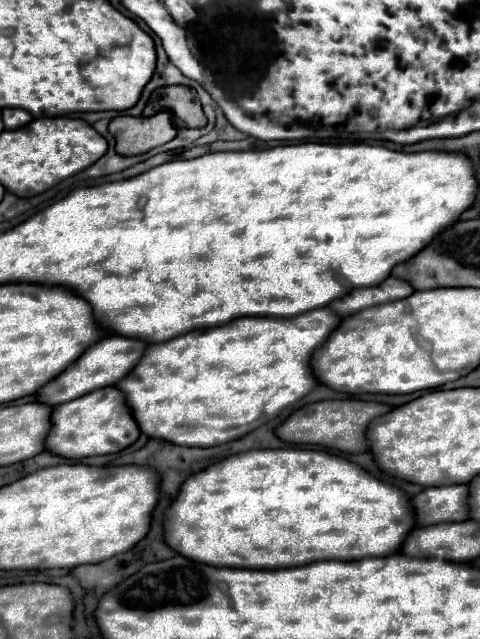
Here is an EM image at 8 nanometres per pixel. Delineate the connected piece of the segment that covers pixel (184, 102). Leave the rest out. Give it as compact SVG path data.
M164 86L154 90L144 108L144 116L158 114L160 110L170 112L178 128L206 126L206 116L202 112L198 94L188 86Z

